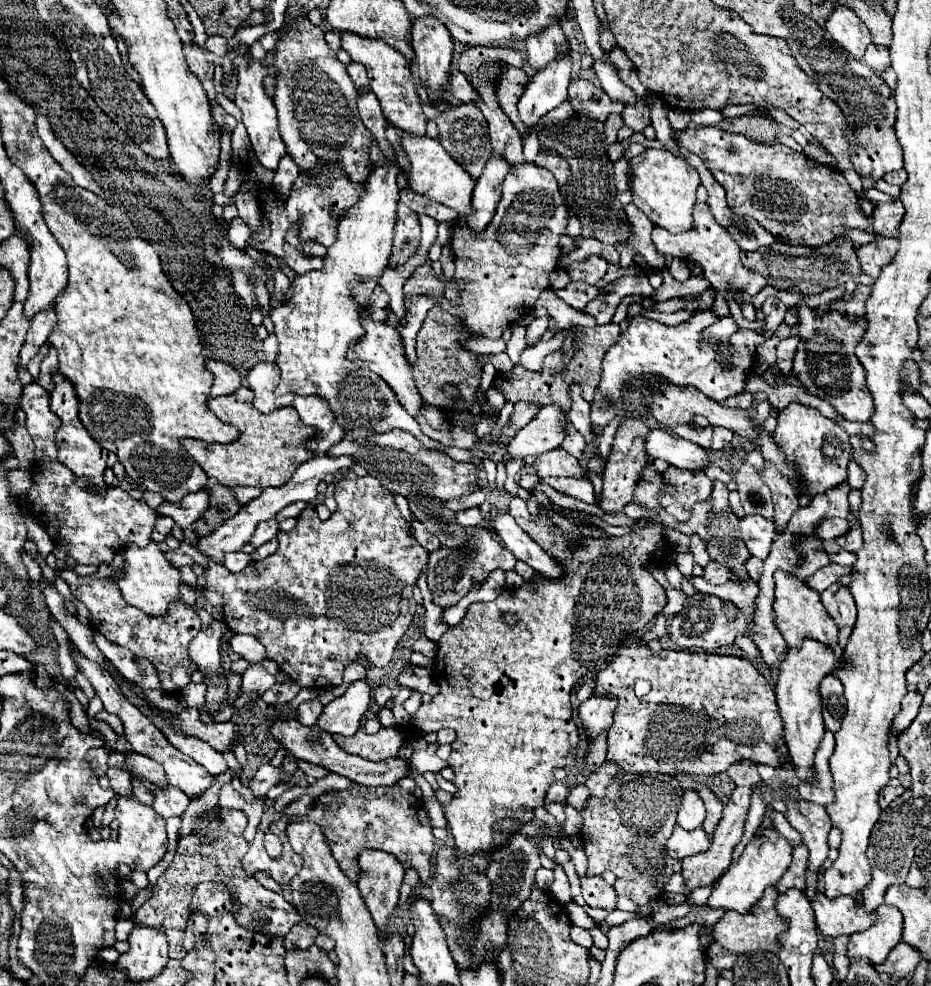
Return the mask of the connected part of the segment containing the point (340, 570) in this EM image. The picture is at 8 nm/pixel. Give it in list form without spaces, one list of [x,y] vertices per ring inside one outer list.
[[[368,475],[356,481],[342,477],[334,493],[339,505],[328,521],[320,521],[314,507],[306,507],[292,531],[278,531],[278,551],[264,561],[252,561],[248,573],[232,573],[222,563],[206,557],[204,587],[222,595],[226,627],[232,633],[254,635],[266,647],[266,657],[292,681],[308,689],[340,685],[344,667],[358,653],[364,653],[374,667],[390,663],[394,647],[412,625],[416,613],[412,587],[428,563],[428,551],[408,535],[410,525],[400,515],[394,495],[376,477]]]

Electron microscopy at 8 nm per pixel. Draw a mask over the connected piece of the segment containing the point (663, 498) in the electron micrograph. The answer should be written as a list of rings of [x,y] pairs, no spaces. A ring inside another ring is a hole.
[[[670,467],[666,473],[662,473],[662,477],[668,487],[674,487],[674,493],[660,493],[658,501],[662,509],[666,509],[678,521],[686,521],[692,505],[706,501],[712,493],[712,481],[704,475],[704,471],[678,471]]]

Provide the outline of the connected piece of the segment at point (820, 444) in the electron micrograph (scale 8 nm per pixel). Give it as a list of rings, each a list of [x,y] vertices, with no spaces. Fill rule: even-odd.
[[[790,403],[786,409],[782,409],[778,413],[774,441],[786,455],[786,465],[798,473],[798,489],[802,495],[826,493],[848,479],[848,461],[852,453],[850,437],[840,425],[820,415],[816,409],[800,403]]]

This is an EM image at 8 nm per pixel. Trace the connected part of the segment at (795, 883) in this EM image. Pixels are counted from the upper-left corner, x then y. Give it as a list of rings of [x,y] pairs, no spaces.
[[[804,843],[792,847],[792,863],[790,863],[788,871],[782,875],[782,879],[776,885],[778,893],[782,893],[782,891],[786,891],[790,887],[804,889],[804,881],[806,881],[806,877],[804,877],[804,873],[806,873],[806,855],[808,855],[808,851],[806,851]]]

